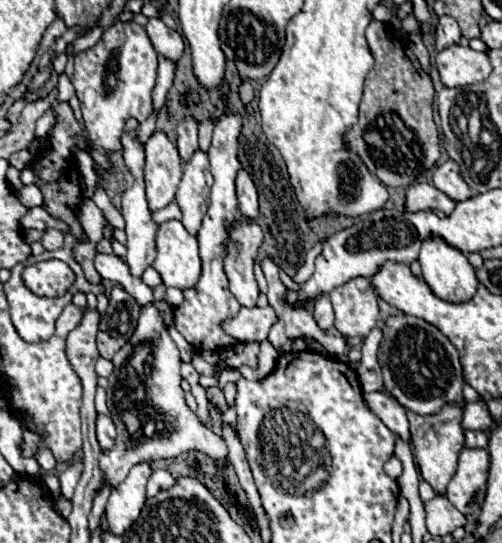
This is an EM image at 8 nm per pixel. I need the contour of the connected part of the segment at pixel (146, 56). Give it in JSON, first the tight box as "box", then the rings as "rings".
{"box":[72,21,156,153],"rings":[[[134,21],[108,27],[100,41],[76,53],[72,85],[80,99],[82,119],[94,147],[108,153],[122,151],[122,133],[128,119],[142,123],[152,113],[152,91],[156,85],[156,51],[144,31]]]}

